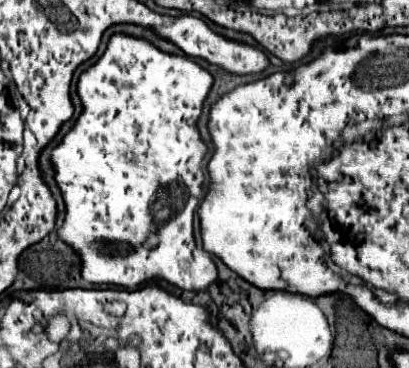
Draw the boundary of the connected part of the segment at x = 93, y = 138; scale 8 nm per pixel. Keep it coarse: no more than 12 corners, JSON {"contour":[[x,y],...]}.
{"contour":[[112,35],[52,151],[94,285],[216,281],[212,75]]}

